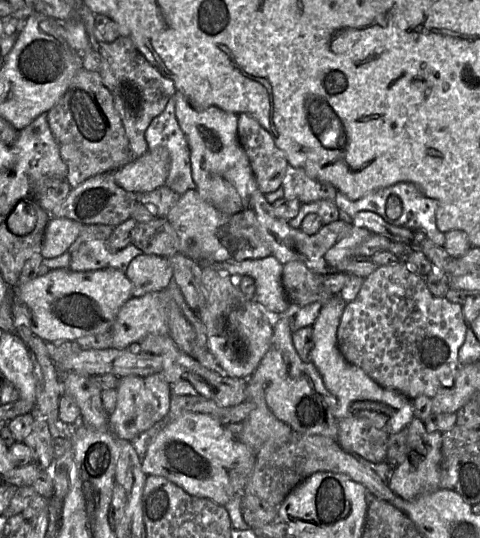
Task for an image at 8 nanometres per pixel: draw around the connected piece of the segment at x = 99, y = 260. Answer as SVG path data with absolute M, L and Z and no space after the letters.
M91 225L85 227L78 238L69 247L70 266L75 272L87 272L105 268L115 268L126 272L130 262L142 252L129 244L117 252L111 251L106 239L114 230L110 225Z

